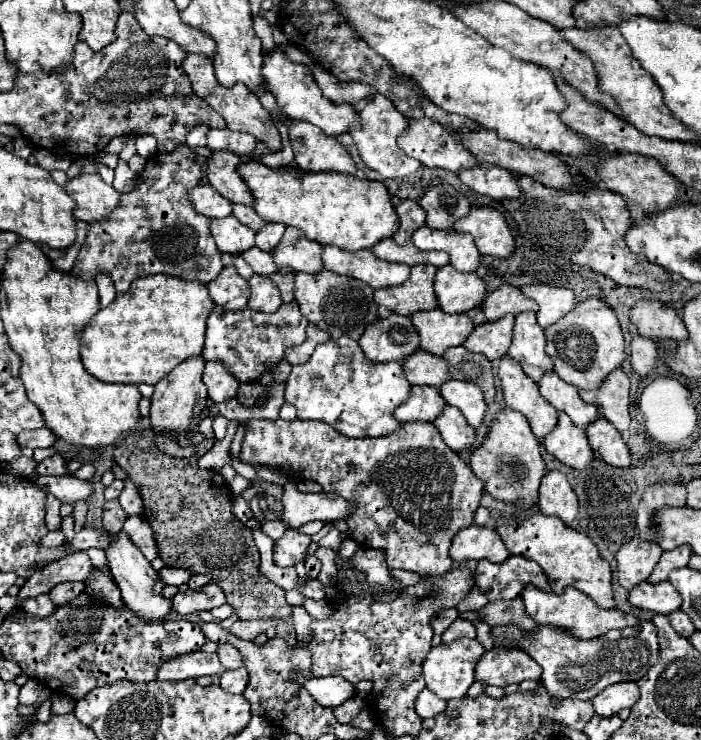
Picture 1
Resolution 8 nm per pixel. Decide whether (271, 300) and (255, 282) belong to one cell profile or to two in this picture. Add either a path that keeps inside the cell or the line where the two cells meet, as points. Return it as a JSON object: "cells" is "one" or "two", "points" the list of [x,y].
{"cells":"one","points":[[262,293]]}

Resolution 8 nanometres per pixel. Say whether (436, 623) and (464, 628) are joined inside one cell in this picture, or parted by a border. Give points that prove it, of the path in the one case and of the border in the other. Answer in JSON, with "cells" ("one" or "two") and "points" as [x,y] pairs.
{"cells":"two","points":[[441,635],[443,635],[443,632],[445,632],[445,630],[447,630],[447,628],[449,628],[449,626],[458,617]]}

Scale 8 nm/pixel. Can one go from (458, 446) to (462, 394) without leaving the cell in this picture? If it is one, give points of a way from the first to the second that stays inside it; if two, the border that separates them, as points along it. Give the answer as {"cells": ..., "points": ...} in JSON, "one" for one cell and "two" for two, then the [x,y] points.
{"cells":"two","points":[[448,405],[460,410],[469,426],[479,432]]}

